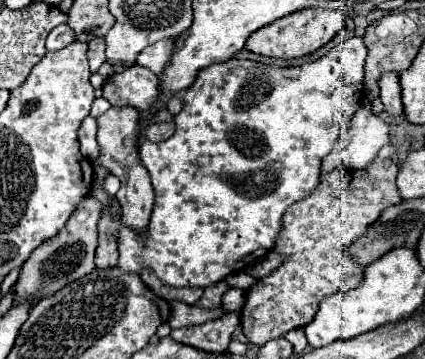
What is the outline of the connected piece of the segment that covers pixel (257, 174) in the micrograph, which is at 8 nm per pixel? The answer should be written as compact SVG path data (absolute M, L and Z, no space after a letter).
M351 37L325 57L301 67L281 69L231 59L199 71L195 83L177 93L185 107L175 117L175 133L161 143L143 141L139 147L139 157L155 189L155 207L147 235L137 236L121 224L118 266L136 274L141 267L149 267L173 287L209 287L269 253L279 237L285 209L317 187L321 159L333 149L339 133L349 127L361 103L365 57L363 39Z

